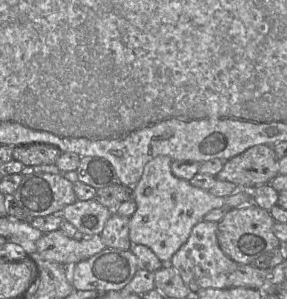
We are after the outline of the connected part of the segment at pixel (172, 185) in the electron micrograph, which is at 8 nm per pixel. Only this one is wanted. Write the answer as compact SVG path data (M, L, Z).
M157 156L146 163L141 178L132 188L136 210L129 218L131 243L149 247L164 264L169 264L172 256L189 238L193 227L211 210L253 203L249 191L219 197L195 187L189 181L173 175L171 162L172 159L168 156Z

